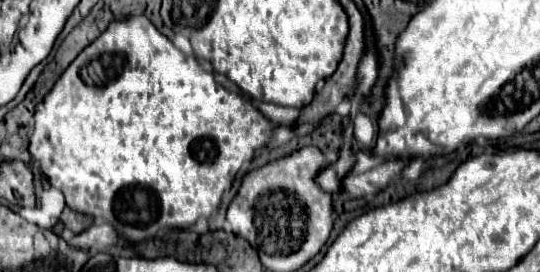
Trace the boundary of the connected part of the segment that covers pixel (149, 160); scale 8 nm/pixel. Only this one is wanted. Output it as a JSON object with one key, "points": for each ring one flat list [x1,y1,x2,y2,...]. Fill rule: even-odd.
{"points":[[130,16,126,20,114,20,90,46,86,46,78,58,66,68,66,72,60,76,60,80,54,84,50,94,36,106,36,126,34,134,30,138,30,154,36,158,48,176,50,184,60,188,66,196,66,204,82,214,104,218,110,224,114,224,126,240,142,242,150,236,154,236,162,228,176,228,176,226,190,226,198,218,208,218,214,214,220,206,220,198,224,190,232,184,236,172,244,162,250,162,254,158,254,152,258,148,264,148,276,130,276,124,260,114,260,110,246,98,242,98,236,92,226,90,214,80,214,74,206,72,194,56,184,54,178,50,164,34,160,34,154,24,146,16]]}

